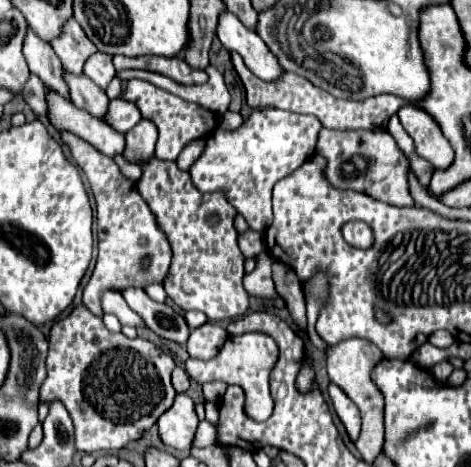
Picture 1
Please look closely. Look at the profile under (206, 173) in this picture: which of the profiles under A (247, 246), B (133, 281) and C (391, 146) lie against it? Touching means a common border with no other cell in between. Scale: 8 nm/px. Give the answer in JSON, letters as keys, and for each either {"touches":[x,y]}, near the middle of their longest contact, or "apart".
{"A":{"touches":[256,230]},"B":"apart","C":{"touches":[317,139]}}

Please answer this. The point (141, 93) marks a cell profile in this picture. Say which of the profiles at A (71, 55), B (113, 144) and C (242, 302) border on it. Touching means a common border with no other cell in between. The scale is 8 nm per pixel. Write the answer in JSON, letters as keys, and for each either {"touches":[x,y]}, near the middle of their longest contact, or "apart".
{"A":"apart","B":"apart","C":{"touches":[163,159]}}

